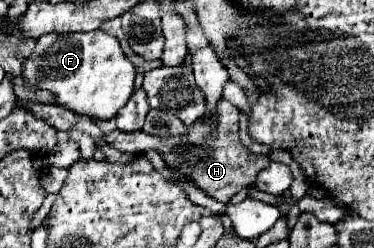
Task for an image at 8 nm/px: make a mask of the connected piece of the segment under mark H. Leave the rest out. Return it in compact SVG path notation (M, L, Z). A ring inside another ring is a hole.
M223 100L219 104L219 112L211 120L199 120L189 128L189 134L171 138L171 142L161 142L159 138L153 138L151 134L137 132L137 134L121 134L121 130L113 130L105 136L105 142L121 152L127 154L139 154L143 150L157 150L161 158L171 166L185 174L189 174L211 198L229 202L241 188L253 186L257 174L271 162L267 156L249 152L239 142L239 108L231 102ZM211 120L217 124L215 134L211 134ZM173 140L177 146L173 146Z

